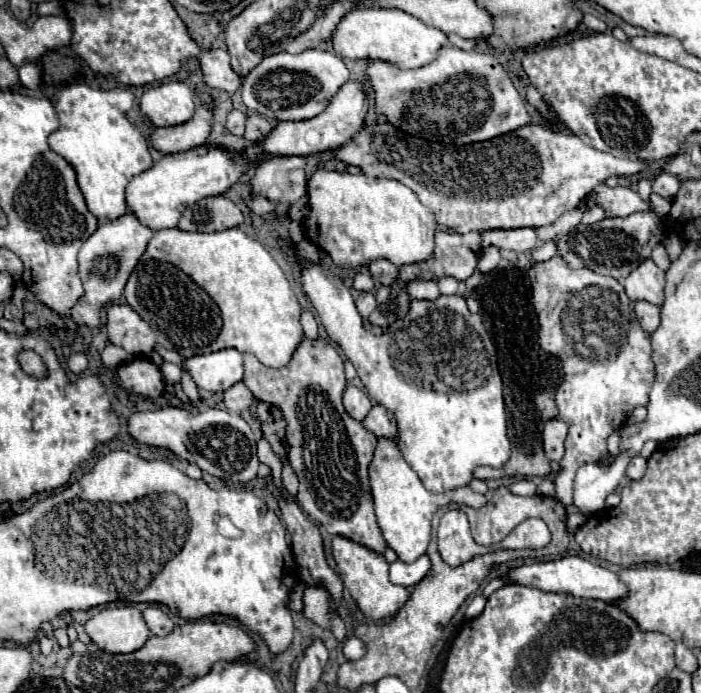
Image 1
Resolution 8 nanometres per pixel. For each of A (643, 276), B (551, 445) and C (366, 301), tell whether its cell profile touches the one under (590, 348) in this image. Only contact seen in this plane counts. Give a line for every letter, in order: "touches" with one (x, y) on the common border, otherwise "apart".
A: touches (625, 292)
B: touches (566, 437)
C: apart

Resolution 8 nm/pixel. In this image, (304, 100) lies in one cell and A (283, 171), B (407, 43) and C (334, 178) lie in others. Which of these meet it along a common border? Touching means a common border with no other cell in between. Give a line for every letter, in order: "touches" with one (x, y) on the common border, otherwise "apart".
A: apart
B: touches (335, 52)
C: apart

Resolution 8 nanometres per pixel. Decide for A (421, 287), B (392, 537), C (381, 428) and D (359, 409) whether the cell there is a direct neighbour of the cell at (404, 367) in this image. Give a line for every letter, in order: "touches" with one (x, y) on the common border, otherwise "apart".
A: touches (426, 299)
B: touches (419, 476)
C: touches (393, 415)
D: touches (368, 396)

